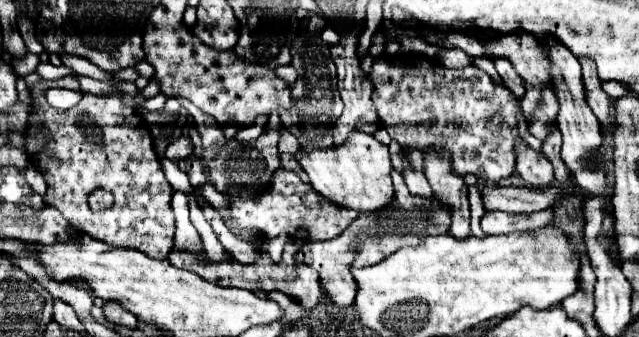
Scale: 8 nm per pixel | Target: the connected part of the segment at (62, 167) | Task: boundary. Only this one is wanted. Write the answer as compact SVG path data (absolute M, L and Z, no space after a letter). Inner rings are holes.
M74 77L42 81L32 89L34 103L30 107L30 127L26 131L26 153L44 173L48 185L44 201L52 203L52 207L56 207L76 229L82 229L94 239L112 243L114 247L132 247L156 259L168 257L176 267L184 267L188 271L202 271L206 263L200 263L194 255L178 251L170 253L174 239L174 248L192 248L203 257L199 251L200 244L197 244L201 239L190 221L189 195L181 191L172 195L172 187L162 173L146 121L142 125L138 111L122 105L118 95L96 97L86 91L78 105L68 111L58 111L48 105L44 95L50 85L80 91ZM96 187L110 191L114 195L114 205L100 213L90 213L86 197Z

